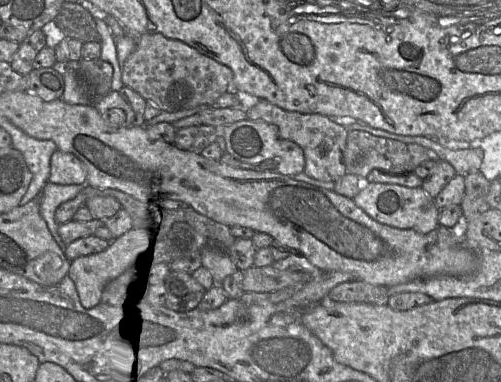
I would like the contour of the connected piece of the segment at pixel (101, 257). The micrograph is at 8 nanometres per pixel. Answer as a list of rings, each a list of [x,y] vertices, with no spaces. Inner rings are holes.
[[[132,227],[121,236],[111,240],[104,250],[71,260],[67,276],[76,286],[81,305],[91,308],[101,303],[101,293],[106,283],[120,274],[147,249],[149,249],[148,240],[145,234]]]

